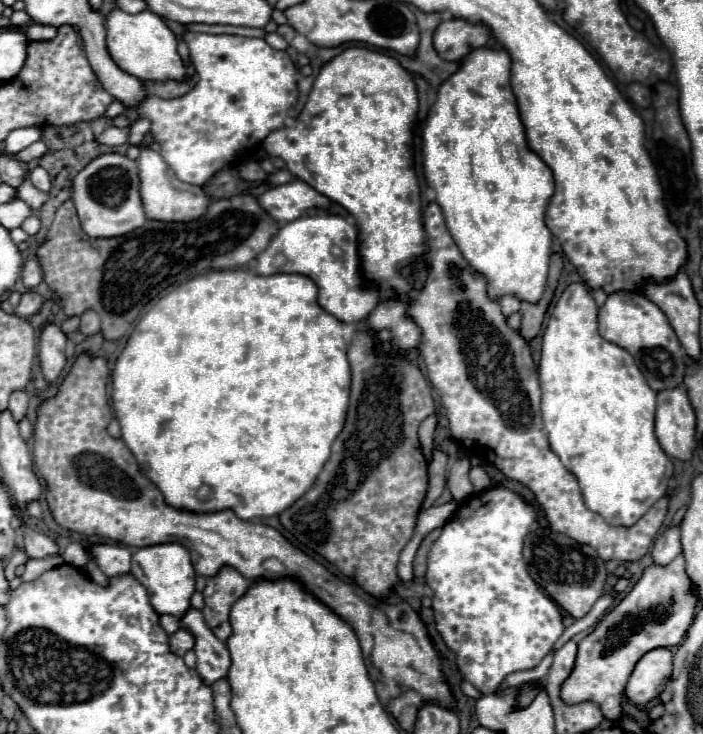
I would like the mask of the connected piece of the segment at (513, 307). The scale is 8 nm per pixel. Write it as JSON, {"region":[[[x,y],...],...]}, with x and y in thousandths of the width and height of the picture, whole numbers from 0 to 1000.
{"region":[[[720,402],[717,407],[711,407],[711,418],[714,418],[717,432],[725,432],[728,426],[734,426],[740,421],[740,410],[728,407],[728,402]]]}

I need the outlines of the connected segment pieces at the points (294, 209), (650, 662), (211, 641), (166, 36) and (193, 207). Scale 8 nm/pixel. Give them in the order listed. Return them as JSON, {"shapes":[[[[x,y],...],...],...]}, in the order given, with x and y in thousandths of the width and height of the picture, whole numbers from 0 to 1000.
{"shapes":[[[[415,247],[381,257],[367,268],[367,279],[395,304],[410,304],[410,298],[424,298],[441,282],[467,282],[461,266],[444,260],[432,247]]],[[[933,884],[922,887],[916,898],[908,901],[905,911],[899,914],[893,931],[890,931],[890,950],[899,958],[919,960],[927,952],[933,952],[956,920],[956,887],[950,884]]],[[[270,830],[262,843],[256,843],[259,854],[267,854],[279,865],[279,914],[284,914],[287,925],[302,933],[304,928],[324,920],[324,911],[330,906],[327,887],[319,873],[313,873],[299,854],[290,849],[290,841],[282,830]]],[[[159,12],[151,20],[148,37],[151,37],[154,72],[174,97],[179,97],[196,108],[213,108],[222,113],[239,110],[239,108],[248,108],[248,110],[265,108],[265,94],[250,69],[250,64],[253,64],[250,50],[239,40],[239,34],[230,29],[228,20],[216,18],[213,12],[193,18],[193,20],[185,20],[174,12]]],[[[199,198],[199,214],[196,222],[196,238],[199,238],[199,268],[205,279],[205,290],[211,298],[228,298],[228,301],[267,301],[282,298],[290,293],[290,282],[296,282],[299,271],[293,268],[287,255],[273,255],[267,249],[256,249],[250,238],[239,230],[233,217],[225,206],[213,203],[211,198]]]]}

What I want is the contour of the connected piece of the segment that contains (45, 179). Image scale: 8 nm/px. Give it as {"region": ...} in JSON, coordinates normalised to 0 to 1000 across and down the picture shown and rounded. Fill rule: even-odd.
{"region":[[[48,230],[48,233],[43,233],[43,238],[40,238],[40,241],[46,244],[48,255],[54,255],[57,260],[71,260],[74,247],[71,247],[71,238],[68,238],[68,233],[65,233],[65,230]]]}

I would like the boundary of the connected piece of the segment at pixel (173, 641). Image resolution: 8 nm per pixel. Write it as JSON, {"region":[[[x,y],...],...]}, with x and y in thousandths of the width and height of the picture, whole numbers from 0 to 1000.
{"region":[[[256,857],[248,865],[242,865],[242,881],[250,887],[250,892],[262,892],[276,881],[276,865],[267,857]]]}

